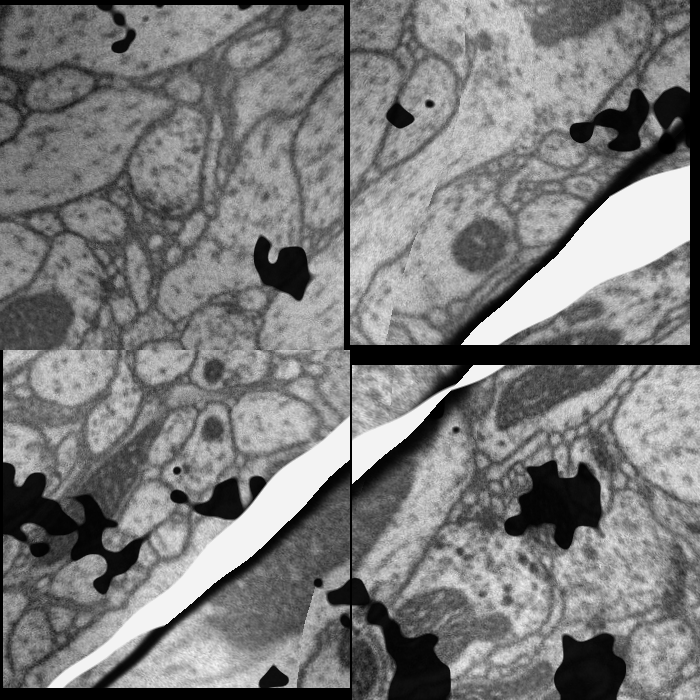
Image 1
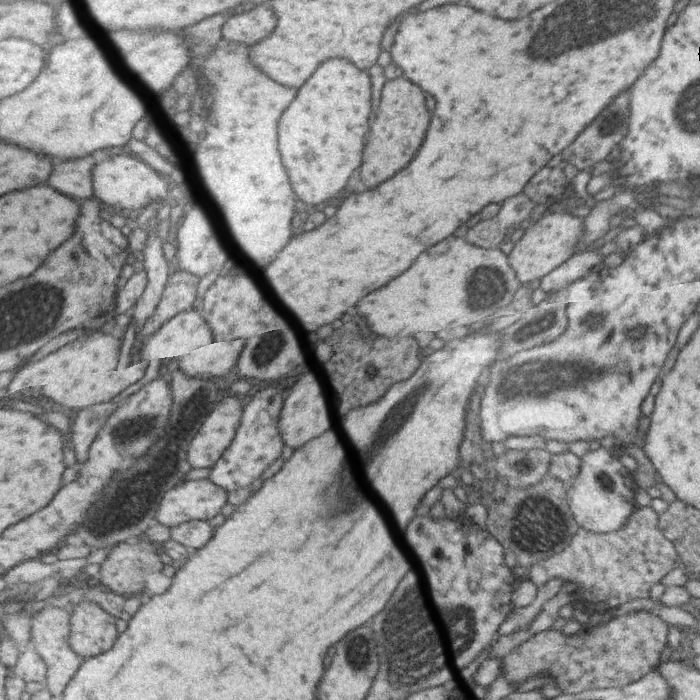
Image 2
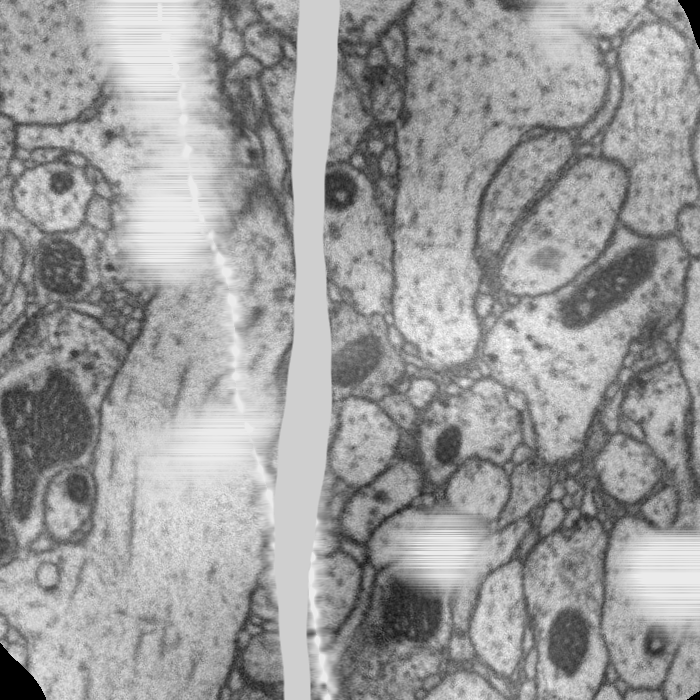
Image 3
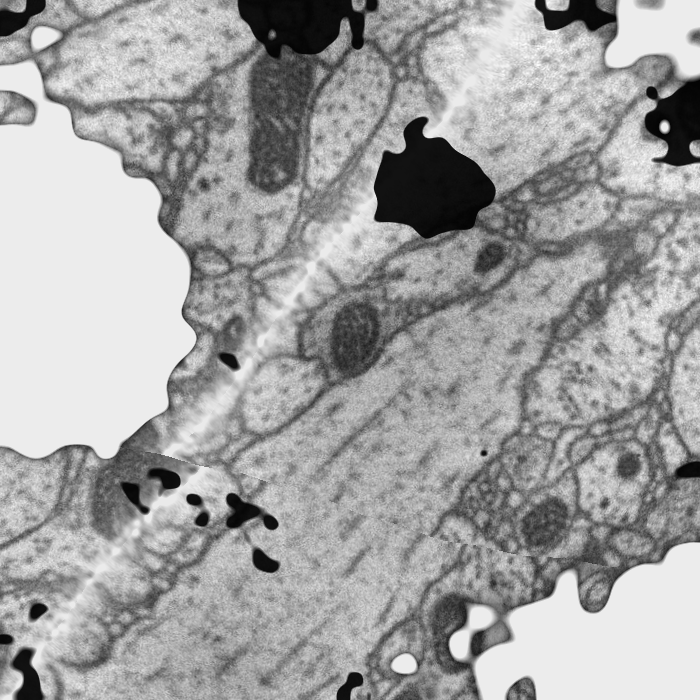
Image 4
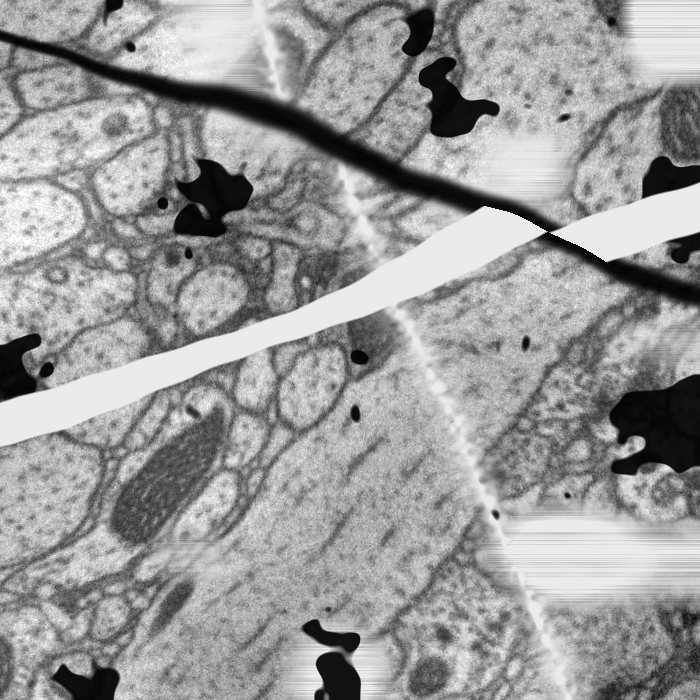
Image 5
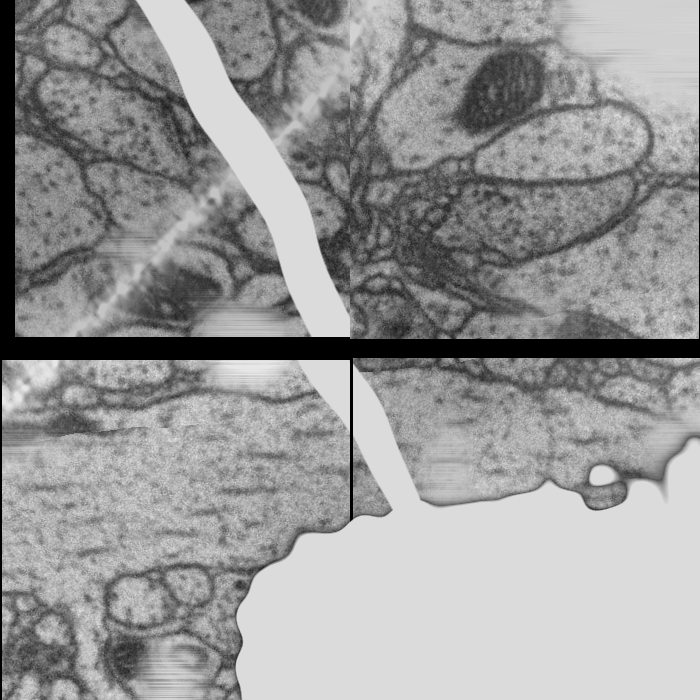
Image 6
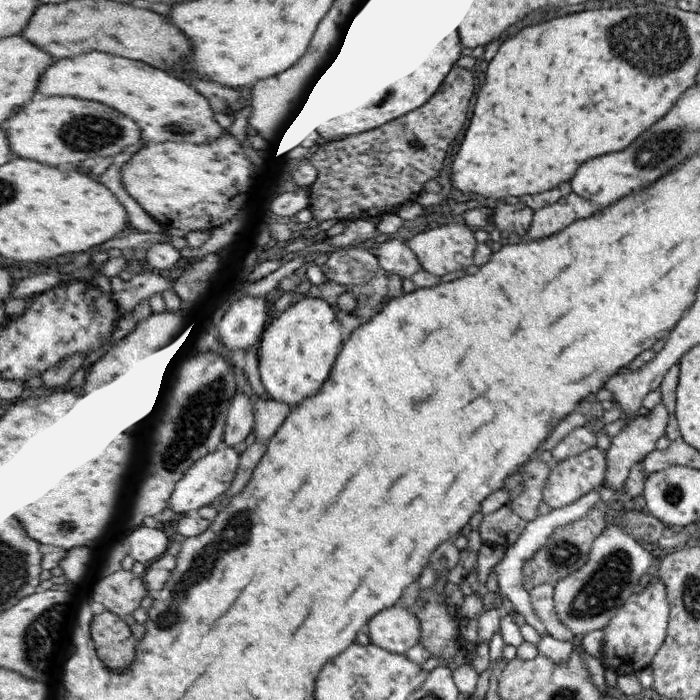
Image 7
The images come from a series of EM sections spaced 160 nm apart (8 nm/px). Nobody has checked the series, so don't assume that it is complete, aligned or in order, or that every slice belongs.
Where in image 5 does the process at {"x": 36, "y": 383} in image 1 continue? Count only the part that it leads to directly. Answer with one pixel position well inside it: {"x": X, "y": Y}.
{"x": 100, "y": 362}

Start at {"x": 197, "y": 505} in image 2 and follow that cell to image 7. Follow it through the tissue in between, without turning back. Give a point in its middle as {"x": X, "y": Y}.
{"x": 211, "y": 478}

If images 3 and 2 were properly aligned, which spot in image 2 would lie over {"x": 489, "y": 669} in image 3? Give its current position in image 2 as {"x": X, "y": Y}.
{"x": 64, "y": 403}

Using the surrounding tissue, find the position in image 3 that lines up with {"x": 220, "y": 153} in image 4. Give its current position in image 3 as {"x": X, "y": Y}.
{"x": 613, "y": 354}

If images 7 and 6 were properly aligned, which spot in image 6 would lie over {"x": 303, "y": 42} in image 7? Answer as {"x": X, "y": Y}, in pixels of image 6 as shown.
{"x": 520, "y": 49}

